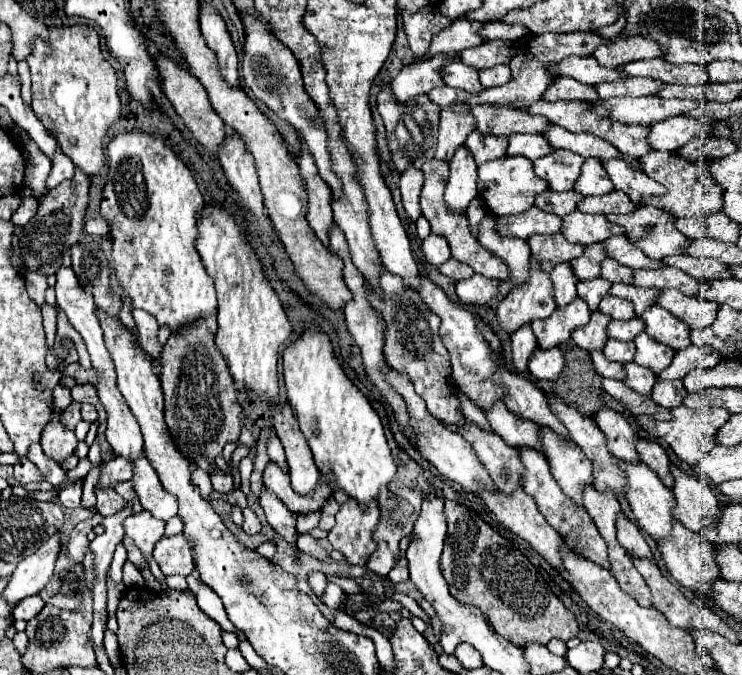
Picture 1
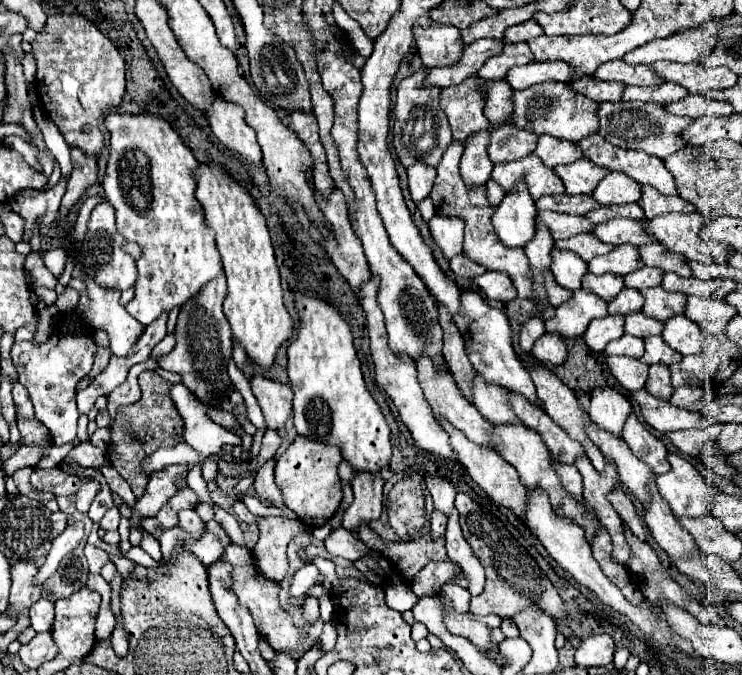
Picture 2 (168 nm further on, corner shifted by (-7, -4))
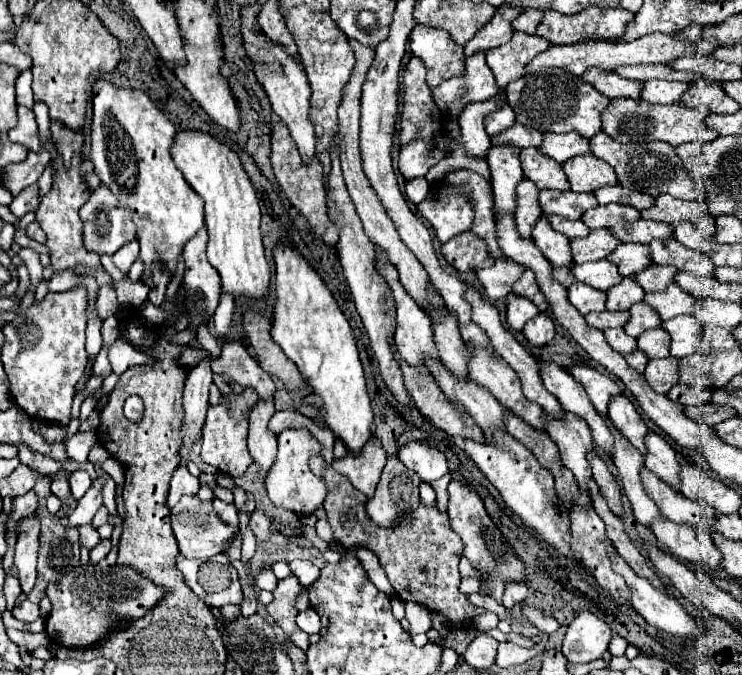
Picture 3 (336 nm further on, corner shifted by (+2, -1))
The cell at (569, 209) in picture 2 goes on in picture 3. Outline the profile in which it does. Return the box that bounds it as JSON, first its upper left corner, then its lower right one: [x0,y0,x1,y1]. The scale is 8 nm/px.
[540,191,598,219]

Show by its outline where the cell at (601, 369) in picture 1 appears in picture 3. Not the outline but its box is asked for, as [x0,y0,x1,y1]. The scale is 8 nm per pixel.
[624,351,648,373]

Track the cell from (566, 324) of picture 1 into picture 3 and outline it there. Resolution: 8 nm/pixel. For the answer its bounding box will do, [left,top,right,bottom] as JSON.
[568,283,606,313]

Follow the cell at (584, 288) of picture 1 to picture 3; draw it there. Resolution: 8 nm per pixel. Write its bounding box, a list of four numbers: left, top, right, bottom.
[572,259,622,291]

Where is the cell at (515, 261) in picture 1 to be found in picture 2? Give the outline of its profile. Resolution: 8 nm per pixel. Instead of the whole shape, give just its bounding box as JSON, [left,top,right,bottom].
[491,184,537,248]

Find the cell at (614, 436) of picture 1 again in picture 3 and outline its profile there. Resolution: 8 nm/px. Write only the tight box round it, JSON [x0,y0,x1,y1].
[570,365,620,415]

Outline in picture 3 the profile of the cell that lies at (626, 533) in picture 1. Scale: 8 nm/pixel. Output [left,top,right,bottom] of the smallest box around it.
[588,453,622,515]

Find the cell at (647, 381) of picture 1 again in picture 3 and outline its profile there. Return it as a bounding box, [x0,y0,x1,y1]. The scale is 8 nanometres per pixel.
[644,357,680,395]

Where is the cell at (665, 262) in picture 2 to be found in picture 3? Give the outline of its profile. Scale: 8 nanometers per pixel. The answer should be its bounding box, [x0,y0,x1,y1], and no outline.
[650,239,714,277]

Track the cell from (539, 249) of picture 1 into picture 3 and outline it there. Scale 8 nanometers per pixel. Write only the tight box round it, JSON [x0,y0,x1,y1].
[570,229,620,263]

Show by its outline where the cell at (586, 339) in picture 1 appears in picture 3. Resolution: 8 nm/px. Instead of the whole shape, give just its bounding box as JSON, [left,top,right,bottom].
[586,311,630,331]

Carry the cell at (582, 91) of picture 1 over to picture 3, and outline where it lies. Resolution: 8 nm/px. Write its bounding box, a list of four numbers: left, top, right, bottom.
[584,69,642,99]

